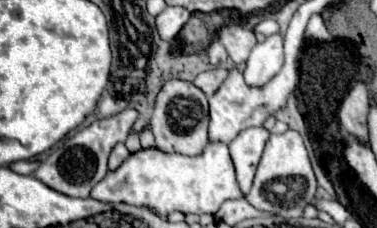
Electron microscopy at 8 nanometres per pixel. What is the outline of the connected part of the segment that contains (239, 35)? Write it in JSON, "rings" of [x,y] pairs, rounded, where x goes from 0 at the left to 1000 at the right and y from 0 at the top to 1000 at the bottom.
{"rings":[[[592,114],[581,132],[581,175],[597,202],[607,254],[634,289],[655,272],[666,211],[676,202],[676,149],[645,114]]]}

